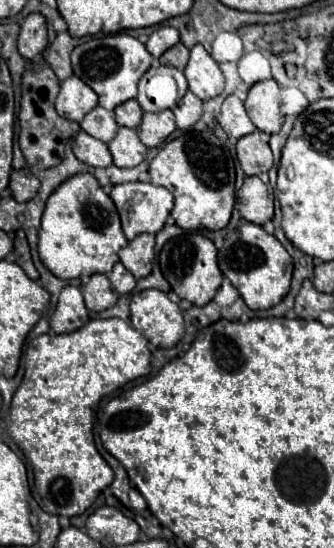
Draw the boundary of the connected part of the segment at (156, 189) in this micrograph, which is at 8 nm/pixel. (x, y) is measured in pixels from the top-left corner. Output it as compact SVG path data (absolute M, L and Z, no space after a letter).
M146 182L116 184L110 196L118 208L122 230L128 240L142 232L156 234L162 230L174 206L174 198L166 188Z

